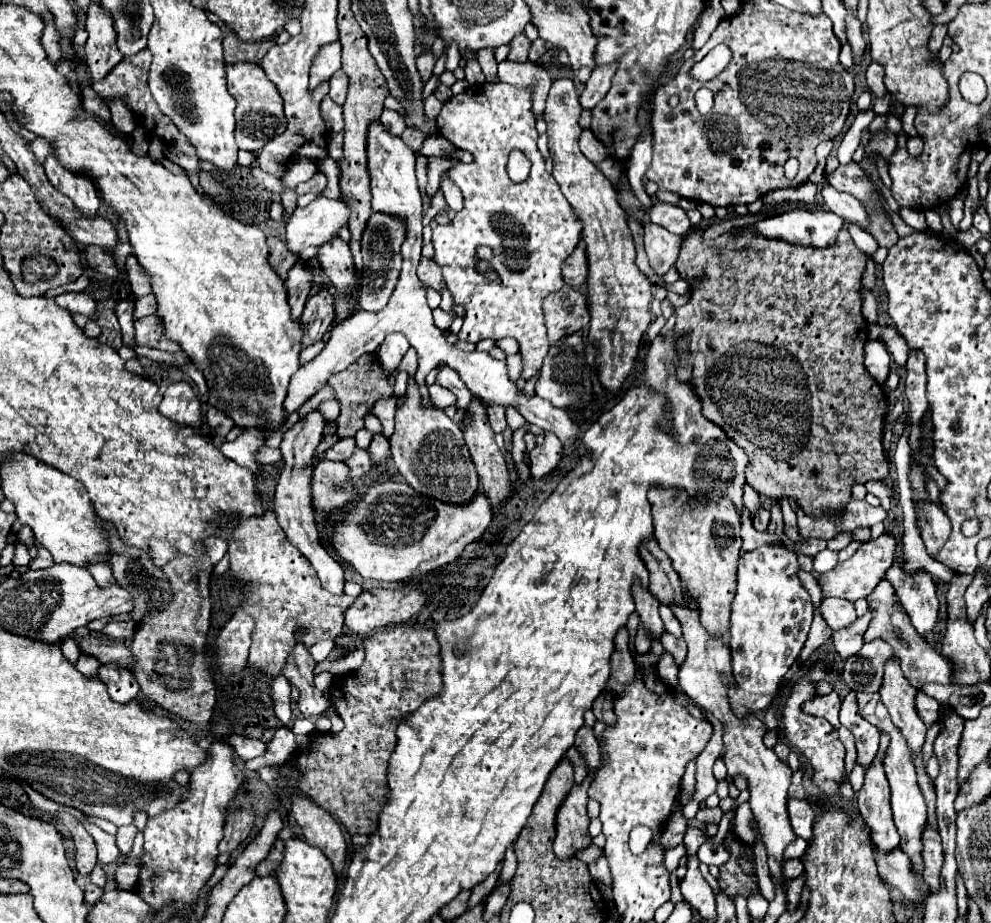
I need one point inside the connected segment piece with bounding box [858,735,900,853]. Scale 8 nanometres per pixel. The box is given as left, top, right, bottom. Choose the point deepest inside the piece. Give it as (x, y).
(874, 798)

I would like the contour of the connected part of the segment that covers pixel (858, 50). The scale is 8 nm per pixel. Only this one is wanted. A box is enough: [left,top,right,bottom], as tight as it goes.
[846,9,866,65]

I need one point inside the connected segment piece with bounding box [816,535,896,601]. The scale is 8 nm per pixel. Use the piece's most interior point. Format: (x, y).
(857, 577)

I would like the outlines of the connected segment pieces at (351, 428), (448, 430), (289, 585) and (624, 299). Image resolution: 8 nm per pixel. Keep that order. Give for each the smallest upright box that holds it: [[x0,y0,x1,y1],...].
[[330,353,394,439],[390,379,478,505],[228,511,354,677],[544,79,652,395]]

